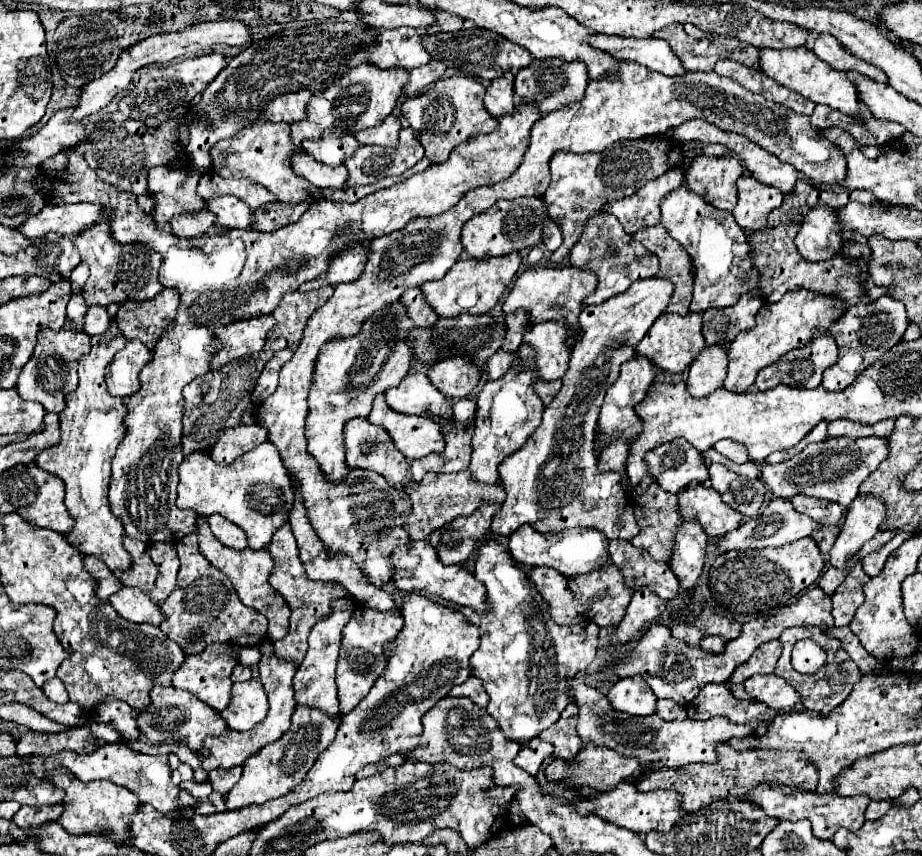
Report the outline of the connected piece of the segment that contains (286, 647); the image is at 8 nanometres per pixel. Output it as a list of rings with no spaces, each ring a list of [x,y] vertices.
[[[286,523],[280,526],[280,530],[276,530],[276,534],[272,536],[272,546],[268,546],[268,552],[274,558],[274,570],[270,574],[270,584],[276,586],[276,590],[284,596],[284,600],[292,608],[290,630],[288,630],[284,640],[274,642],[274,650],[276,650],[276,654],[280,658],[286,658],[290,662],[298,662],[300,664],[304,660],[304,654],[306,654],[306,648],[308,648],[306,638],[308,638],[312,626],[330,612],[332,598],[344,594],[346,590],[336,582],[332,586],[332,582],[312,582],[312,580],[308,580],[308,576],[304,572],[304,564],[298,558],[297,543],[294,540],[290,523]]]

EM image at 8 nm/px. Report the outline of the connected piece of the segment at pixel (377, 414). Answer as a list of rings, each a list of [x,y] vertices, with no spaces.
[[[384,392],[374,398],[374,408],[368,420],[382,426],[408,460],[416,460],[432,452],[440,454],[444,450],[440,422],[434,422],[428,416],[408,416],[388,408],[384,402]]]

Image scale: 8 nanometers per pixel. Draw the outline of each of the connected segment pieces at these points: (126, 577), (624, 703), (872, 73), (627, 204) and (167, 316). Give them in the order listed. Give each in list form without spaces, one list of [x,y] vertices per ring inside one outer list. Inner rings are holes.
[[[124,536],[124,548],[128,550],[128,554],[132,558],[132,570],[124,570],[124,572],[116,570],[114,576],[124,586],[138,586],[148,594],[148,590],[152,590],[152,584],[154,584],[156,574],[158,574],[156,564],[150,560],[148,544],[140,542],[136,538]]]
[[[640,676],[618,680],[606,694],[612,708],[618,712],[628,712],[632,716],[650,716],[654,714],[656,696],[650,686]]]
[[[818,34],[816,42],[812,46],[812,52],[818,58],[822,58],[826,64],[830,64],[834,70],[842,70],[842,72],[856,70],[856,72],[872,78],[874,82],[886,82],[886,74],[880,68],[844,52],[844,48],[840,48],[836,38],[832,38],[830,34]]]
[[[680,168],[670,170],[644,184],[636,194],[606,204],[602,212],[614,214],[622,224],[624,232],[634,234],[636,230],[656,226],[660,222],[660,200],[668,192],[676,190],[680,184],[682,184]]]
[[[164,288],[156,298],[146,302],[128,300],[120,304],[116,314],[118,328],[126,340],[142,340],[150,350],[156,348],[160,334],[168,330],[170,322],[176,320],[176,310],[180,306],[180,294],[176,288]]]

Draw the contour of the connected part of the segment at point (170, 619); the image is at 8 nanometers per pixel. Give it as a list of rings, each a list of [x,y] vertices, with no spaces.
[[[188,534],[180,542],[176,542],[176,550],[180,558],[178,584],[176,590],[168,596],[168,600],[160,606],[160,610],[166,614],[166,622],[160,626],[160,630],[180,646],[188,642],[192,630],[196,628],[204,630],[204,638],[200,642],[184,646],[186,654],[196,654],[204,646],[214,642],[228,642],[236,646],[260,646],[268,630],[268,622],[264,614],[244,606],[238,600],[230,580],[200,554],[196,534]]]

